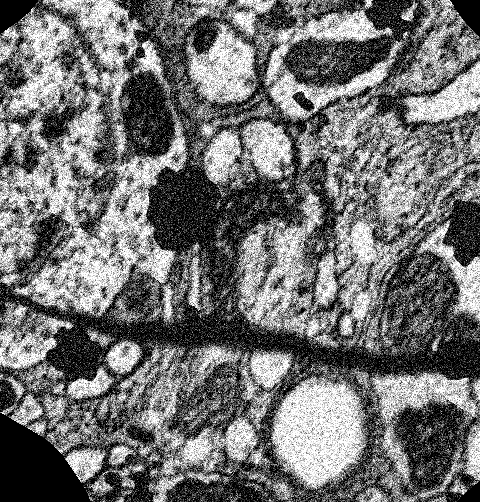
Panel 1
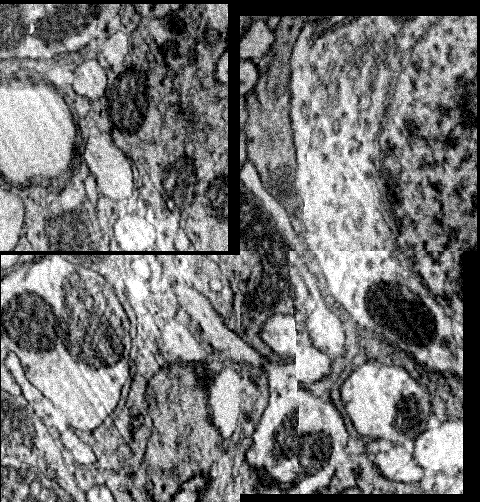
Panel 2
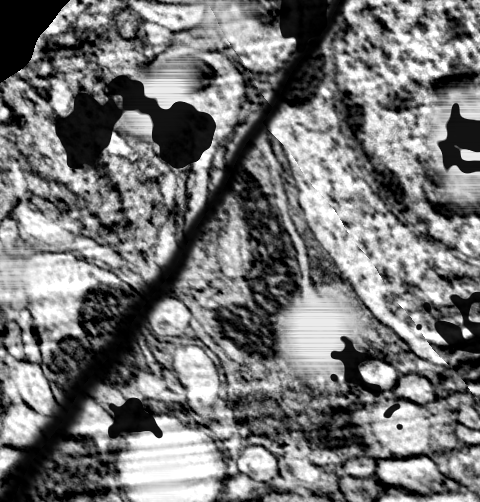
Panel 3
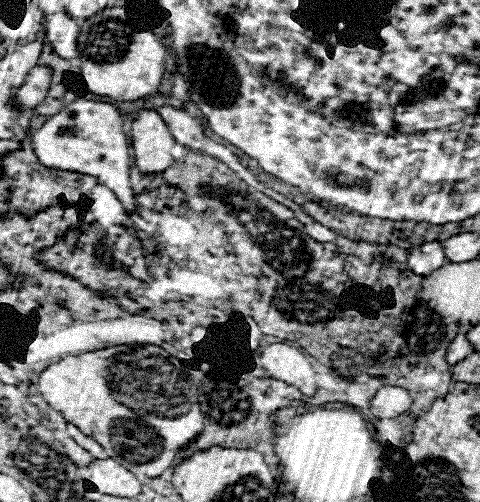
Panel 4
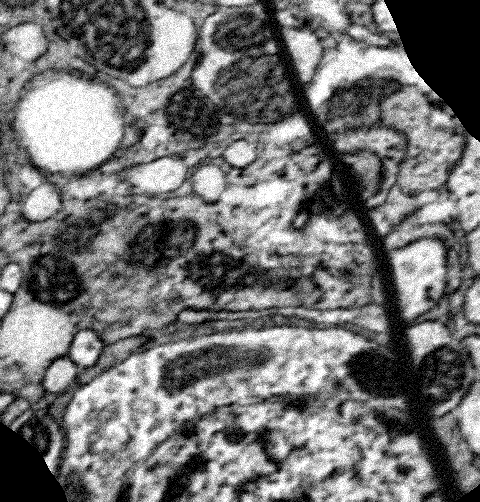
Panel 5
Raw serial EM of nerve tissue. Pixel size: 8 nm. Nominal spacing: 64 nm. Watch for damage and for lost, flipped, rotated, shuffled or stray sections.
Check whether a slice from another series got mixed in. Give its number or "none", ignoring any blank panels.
none

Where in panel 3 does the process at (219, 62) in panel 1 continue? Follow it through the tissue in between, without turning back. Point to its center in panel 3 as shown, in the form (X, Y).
(260, 25)

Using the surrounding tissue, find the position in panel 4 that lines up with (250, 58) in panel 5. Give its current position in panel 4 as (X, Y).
(145, 412)

